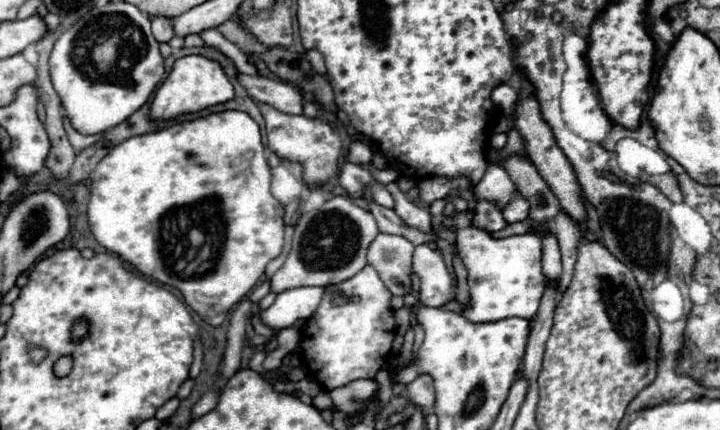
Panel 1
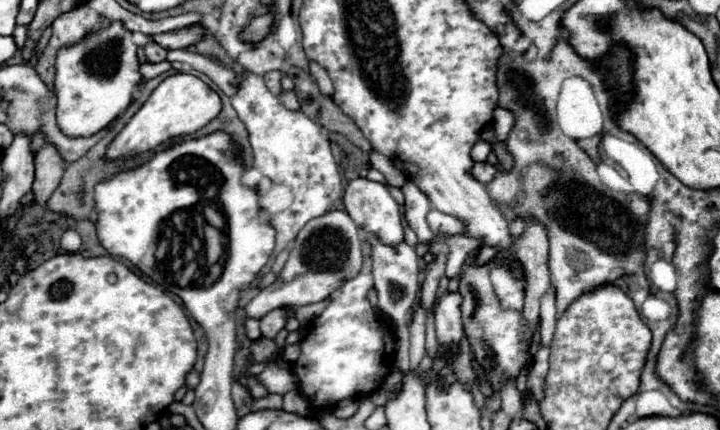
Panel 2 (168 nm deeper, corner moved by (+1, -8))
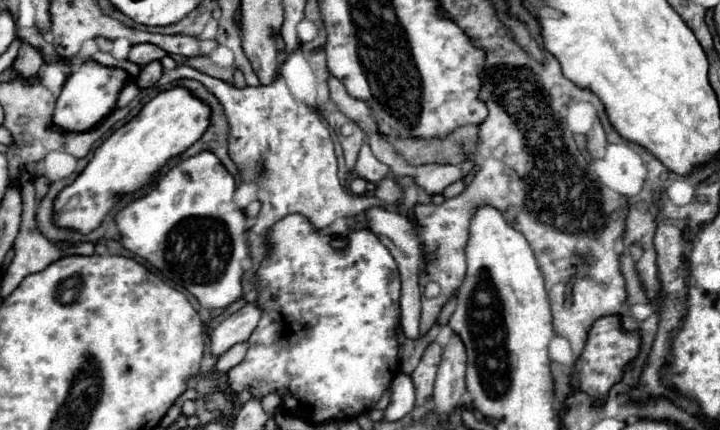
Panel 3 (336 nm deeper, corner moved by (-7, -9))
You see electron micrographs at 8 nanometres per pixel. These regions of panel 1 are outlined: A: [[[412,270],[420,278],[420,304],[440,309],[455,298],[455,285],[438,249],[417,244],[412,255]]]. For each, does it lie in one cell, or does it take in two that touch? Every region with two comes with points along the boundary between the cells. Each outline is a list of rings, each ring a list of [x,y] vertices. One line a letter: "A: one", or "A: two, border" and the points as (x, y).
A: one

